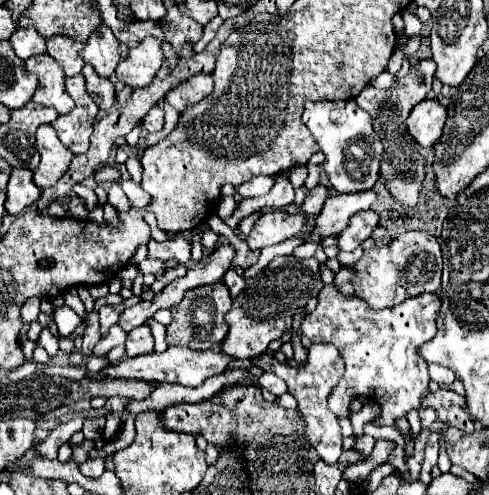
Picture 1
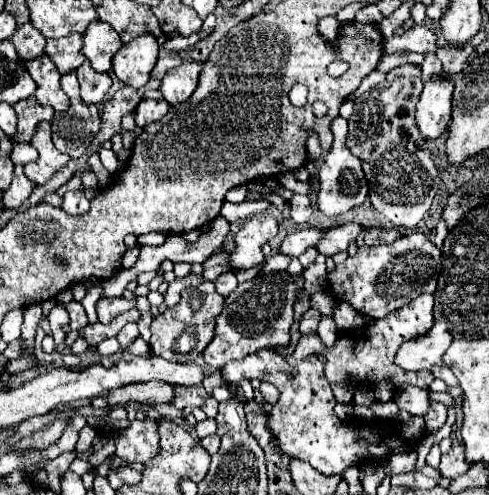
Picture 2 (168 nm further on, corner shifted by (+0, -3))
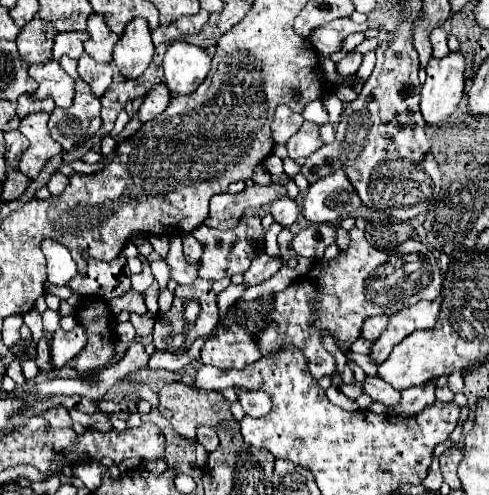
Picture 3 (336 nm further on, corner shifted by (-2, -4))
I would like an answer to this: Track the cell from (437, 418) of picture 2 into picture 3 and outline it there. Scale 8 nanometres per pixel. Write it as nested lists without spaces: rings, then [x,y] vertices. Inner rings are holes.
[[[428,382],[424,386],[412,386],[408,390],[402,390],[400,404],[396,404],[396,408],[388,408],[388,414],[394,412],[396,416],[402,416],[402,418],[418,414],[426,406],[434,404],[434,400],[436,400],[434,390],[436,390],[436,384],[432,384],[432,382]]]

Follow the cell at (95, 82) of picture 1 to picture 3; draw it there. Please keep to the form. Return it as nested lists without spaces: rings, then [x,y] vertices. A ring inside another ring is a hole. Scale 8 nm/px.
[[[86,52],[78,60],[78,72],[98,98],[108,90],[112,82],[112,66],[92,60],[92,56],[88,56]]]

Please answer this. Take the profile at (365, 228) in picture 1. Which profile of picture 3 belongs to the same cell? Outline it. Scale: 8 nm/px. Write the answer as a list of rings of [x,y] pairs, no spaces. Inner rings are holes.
[[[310,224],[308,228],[300,230],[294,240],[290,242],[290,248],[306,256],[310,260],[320,260],[324,256],[324,250],[328,244],[334,242],[334,226],[332,224]]]

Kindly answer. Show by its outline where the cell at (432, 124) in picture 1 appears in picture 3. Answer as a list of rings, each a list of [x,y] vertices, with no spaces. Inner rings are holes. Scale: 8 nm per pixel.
[[[460,50],[450,52],[444,58],[430,58],[430,62],[426,66],[428,78],[422,84],[422,98],[420,98],[420,110],[428,124],[438,124],[438,122],[446,120],[458,106],[458,102],[462,98],[462,90],[464,90],[464,66],[466,66],[466,60]]]

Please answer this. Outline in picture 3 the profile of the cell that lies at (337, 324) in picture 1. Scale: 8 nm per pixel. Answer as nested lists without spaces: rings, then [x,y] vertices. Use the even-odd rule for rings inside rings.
[[[418,302],[414,306],[406,306],[396,316],[390,316],[390,322],[382,336],[374,342],[372,358],[376,364],[382,364],[388,358],[388,352],[402,342],[406,336],[410,336],[414,330],[432,330],[438,326],[438,314],[440,304],[438,302]]]

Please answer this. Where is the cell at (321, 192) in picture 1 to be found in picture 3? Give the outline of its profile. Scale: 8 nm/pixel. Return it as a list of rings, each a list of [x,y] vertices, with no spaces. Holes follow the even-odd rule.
[[[280,198],[270,204],[270,214],[272,214],[274,222],[278,222],[282,226],[292,226],[298,220],[300,208],[292,198]]]

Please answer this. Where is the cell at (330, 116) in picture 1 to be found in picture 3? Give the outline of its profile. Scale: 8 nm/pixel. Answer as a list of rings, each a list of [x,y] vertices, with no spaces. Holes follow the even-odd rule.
[[[336,170],[328,174],[326,178],[316,180],[304,198],[302,216],[308,222],[336,222],[338,218],[350,216],[356,208],[360,208],[362,202],[348,182],[346,174]]]

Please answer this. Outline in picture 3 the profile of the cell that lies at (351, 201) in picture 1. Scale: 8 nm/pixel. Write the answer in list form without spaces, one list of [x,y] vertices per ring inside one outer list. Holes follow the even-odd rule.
[[[264,252],[252,262],[252,266],[244,272],[244,284],[246,286],[256,286],[268,278],[272,278],[278,270],[280,270],[280,260],[278,258],[270,258]]]

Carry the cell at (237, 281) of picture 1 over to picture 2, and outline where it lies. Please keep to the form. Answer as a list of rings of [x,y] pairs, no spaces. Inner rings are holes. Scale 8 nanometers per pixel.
[[[234,271],[222,273],[222,275],[220,275],[220,277],[214,281],[214,285],[216,285],[216,291],[218,291],[222,297],[230,295],[230,291],[234,291],[234,287],[238,287],[238,281],[236,281]]]

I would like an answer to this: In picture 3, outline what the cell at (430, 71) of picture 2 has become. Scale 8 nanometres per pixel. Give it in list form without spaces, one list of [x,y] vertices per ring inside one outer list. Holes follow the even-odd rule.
[[[444,26],[436,28],[436,30],[430,34],[430,42],[432,42],[432,48],[434,48],[434,56],[436,56],[436,58],[442,58],[446,52],[450,52],[448,46],[446,46],[446,38],[448,38],[448,32],[446,32]]]

